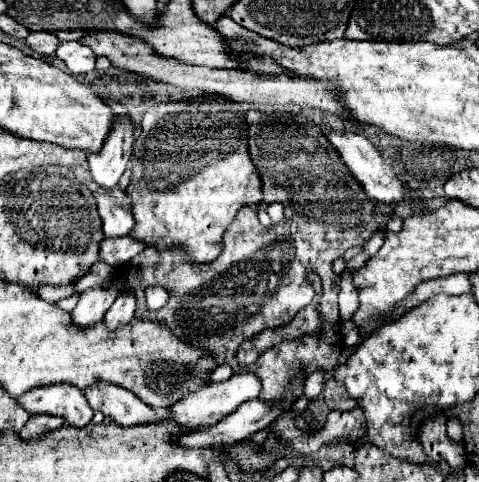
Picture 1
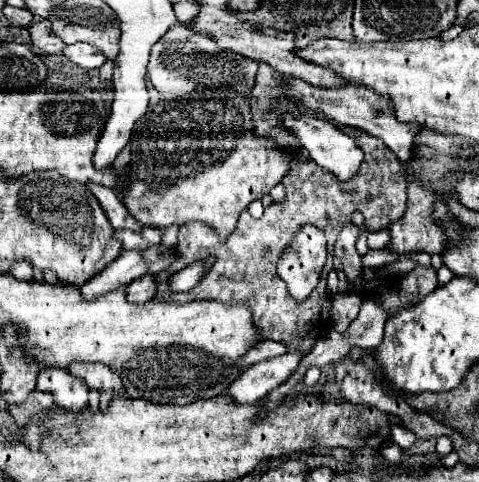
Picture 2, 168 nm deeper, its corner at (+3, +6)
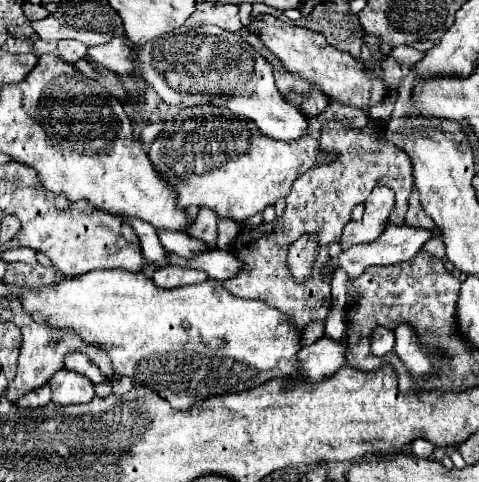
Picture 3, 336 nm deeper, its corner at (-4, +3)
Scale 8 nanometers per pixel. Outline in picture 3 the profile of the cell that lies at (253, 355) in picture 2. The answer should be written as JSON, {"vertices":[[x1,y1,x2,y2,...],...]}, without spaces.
{"vertices":[[316,321,316,323,310,323,310,327,304,331,304,335,302,335,302,347,306,347,306,345,312,345,316,339,320,339,320,335,324,335,324,325,320,323,320,321]]}

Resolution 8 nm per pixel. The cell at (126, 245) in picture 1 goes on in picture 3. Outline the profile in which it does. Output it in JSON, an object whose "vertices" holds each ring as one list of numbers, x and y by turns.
{"vertices":[[158,229,158,237,160,237,162,247,164,247,168,253,176,253,176,255,180,255,180,257,194,257,196,253,202,253,202,251,208,249,202,241,192,239,192,237,190,237,188,233,184,233,184,231]]}

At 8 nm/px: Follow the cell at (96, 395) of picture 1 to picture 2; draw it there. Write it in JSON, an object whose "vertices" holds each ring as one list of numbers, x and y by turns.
{"vertices":[[75,362,73,366,69,366,69,372,73,376,83,378,91,390,99,390,99,392,103,392,103,390,117,390,117,396,123,396,121,378,117,378,117,374,113,374,113,370,109,370,107,366]]}

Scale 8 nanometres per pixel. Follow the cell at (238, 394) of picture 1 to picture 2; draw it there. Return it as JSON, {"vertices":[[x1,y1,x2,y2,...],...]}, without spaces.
{"vertices":[[287,352,279,358,253,364,229,386,227,394,231,394,241,404,255,404,273,388,281,386,281,382,287,382,293,370,297,370,303,356,305,354,301,352]]}

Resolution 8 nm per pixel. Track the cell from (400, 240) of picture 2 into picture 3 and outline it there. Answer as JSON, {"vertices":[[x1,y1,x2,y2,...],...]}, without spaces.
{"vertices":[[416,189,410,195,410,209,408,209,408,215,406,215,406,225,416,227,416,229,426,229,426,231,434,229,434,221,424,213]]}

